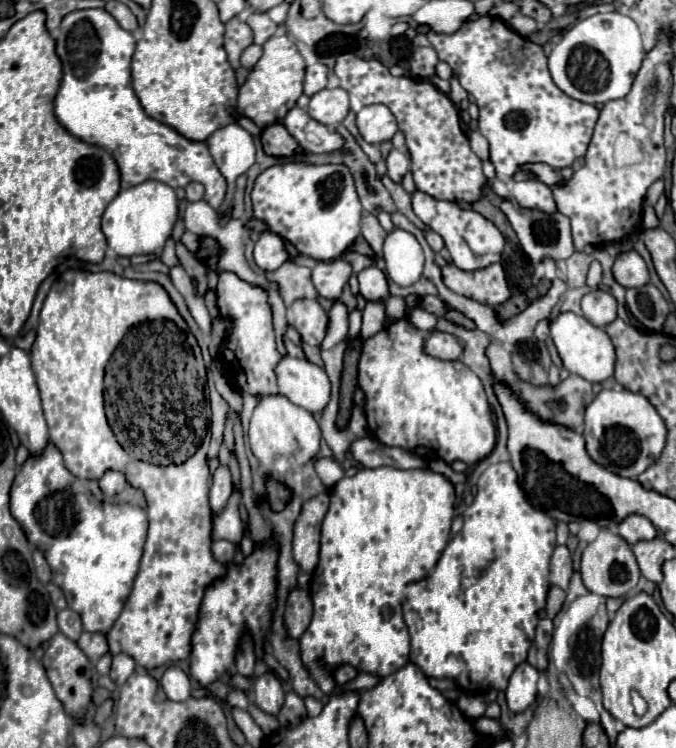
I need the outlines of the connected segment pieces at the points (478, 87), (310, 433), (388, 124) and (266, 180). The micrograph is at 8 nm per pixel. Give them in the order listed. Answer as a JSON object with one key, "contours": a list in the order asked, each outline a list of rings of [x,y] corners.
{"contours":[[[[493,16],[467,20],[465,26],[455,34],[447,36],[429,32],[427,38],[437,50],[439,60],[447,62],[457,74],[459,84],[475,96],[475,102],[479,106],[479,132],[489,140],[491,162],[497,170],[499,180],[509,180],[525,162],[547,162],[555,170],[561,170],[565,166],[571,166],[577,156],[585,154],[599,110],[591,104],[571,100],[567,94],[555,88],[555,82],[547,72],[547,58],[541,46],[521,38],[511,28],[507,28],[501,18]]],[[[263,396],[251,416],[249,442],[255,458],[269,474],[285,474],[289,468],[297,468],[317,458],[321,444],[321,428],[307,410],[291,404],[291,400],[287,400],[285,396]]],[[[385,104],[363,106],[357,114],[357,128],[367,142],[381,144],[383,140],[391,140],[397,132],[397,120],[393,112]]],[[[287,162],[267,168],[251,192],[255,218],[267,222],[273,232],[289,240],[299,254],[317,262],[331,262],[345,254],[361,234],[361,202],[347,166],[309,166]]]]}

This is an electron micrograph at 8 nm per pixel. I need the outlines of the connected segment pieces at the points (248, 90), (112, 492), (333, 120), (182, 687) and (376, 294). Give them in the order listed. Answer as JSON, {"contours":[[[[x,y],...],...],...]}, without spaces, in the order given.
{"contours":[[[[281,34],[271,36],[263,44],[263,56],[249,72],[245,84],[239,88],[237,100],[237,114],[235,118],[249,118],[259,128],[267,128],[267,124],[275,124],[275,120],[283,122],[283,116],[297,104],[297,98],[303,94],[303,76],[305,76],[305,62],[299,56],[295,42]]],[[[115,470],[105,472],[105,476],[99,480],[99,488],[101,488],[101,492],[103,492],[105,496],[109,496],[109,498],[117,496],[125,486],[127,486],[125,476],[123,476],[121,472],[115,472]]],[[[325,88],[311,96],[311,102],[307,106],[307,114],[321,122],[321,124],[337,124],[341,122],[349,112],[349,94],[343,88]]],[[[169,666],[167,668],[167,676],[163,678],[163,682],[167,682],[167,698],[181,702],[187,700],[191,694],[191,686],[189,686],[189,676],[179,668],[179,666]]],[[[369,266],[363,272],[359,272],[359,288],[361,296],[367,302],[385,302],[389,298],[387,276],[377,266]]]]}

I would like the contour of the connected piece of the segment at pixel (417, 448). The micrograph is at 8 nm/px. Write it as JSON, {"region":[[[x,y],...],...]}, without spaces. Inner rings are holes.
{"region":[[[407,318],[387,322],[381,332],[371,336],[359,360],[359,386],[365,392],[365,412],[369,434],[387,446],[397,446],[415,452],[421,458],[443,460],[449,466],[457,460],[475,466],[495,448],[495,424],[491,408],[479,376],[459,360],[439,360],[423,350],[425,332],[417,330]]]}

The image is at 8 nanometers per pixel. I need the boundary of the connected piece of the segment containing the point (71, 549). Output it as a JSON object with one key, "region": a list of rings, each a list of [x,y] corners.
{"region":[[[49,444],[41,456],[29,456],[25,466],[17,472],[11,486],[11,514],[21,524],[27,540],[45,554],[53,572],[53,582],[63,590],[69,608],[79,612],[83,628],[87,632],[107,634],[133,590],[147,538],[147,514],[131,504],[103,504],[95,500],[83,482],[67,472],[53,444]]]}

